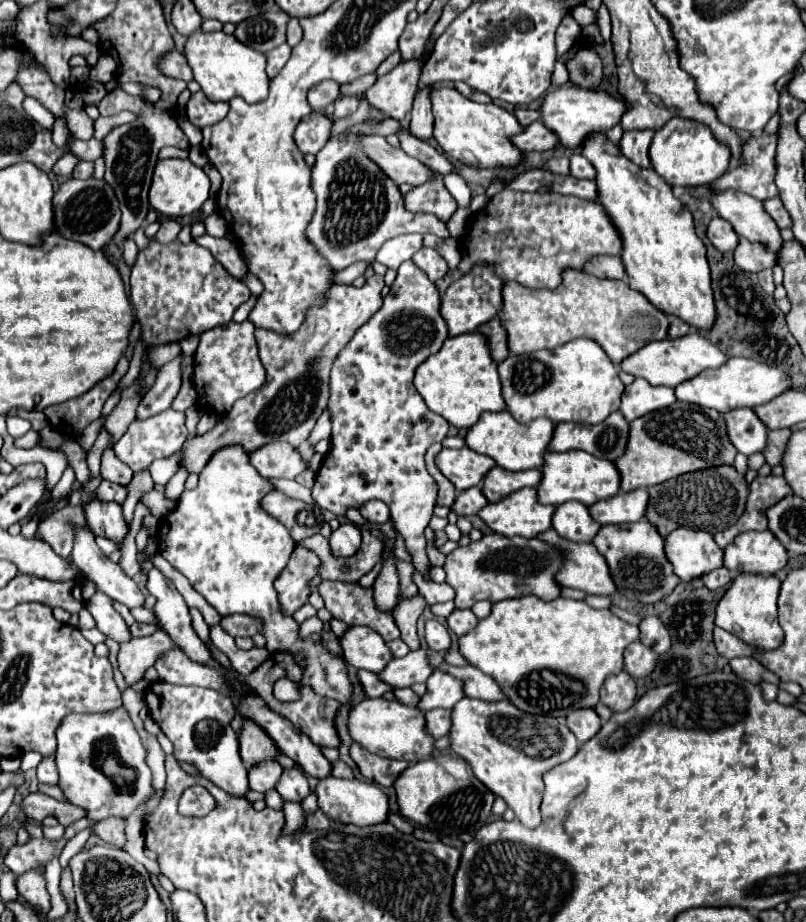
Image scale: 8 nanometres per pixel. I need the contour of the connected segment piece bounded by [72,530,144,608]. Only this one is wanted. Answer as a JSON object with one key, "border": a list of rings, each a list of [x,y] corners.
{"border":[[[90,530],[76,532],[72,560],[106,596],[122,602],[128,608],[144,606],[144,596],[136,582],[128,580],[126,574],[116,572],[116,564],[110,562],[110,558],[96,546],[95,536]]]}

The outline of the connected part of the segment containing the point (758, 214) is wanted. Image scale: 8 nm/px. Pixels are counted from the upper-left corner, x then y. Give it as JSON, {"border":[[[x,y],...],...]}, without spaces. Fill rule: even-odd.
{"border":[[[718,192],[710,198],[718,214],[732,224],[738,236],[760,242],[766,248],[772,248],[772,252],[780,254],[780,248],[784,244],[780,236],[780,228],[776,222],[764,212],[764,206],[760,200],[742,194],[742,192]]]}

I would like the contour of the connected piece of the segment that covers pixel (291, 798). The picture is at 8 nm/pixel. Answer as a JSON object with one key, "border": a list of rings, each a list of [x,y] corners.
{"border":[[[290,768],[290,770],[284,770],[280,782],[276,784],[276,792],[286,802],[302,802],[310,794],[310,786],[302,770]]]}

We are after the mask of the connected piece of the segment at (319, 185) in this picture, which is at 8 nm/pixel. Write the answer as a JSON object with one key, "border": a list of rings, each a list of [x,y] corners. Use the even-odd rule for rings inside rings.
{"border":[[[344,132],[330,138],[316,154],[316,166],[312,168],[312,190],[316,192],[318,206],[306,234],[334,270],[342,270],[358,260],[374,262],[380,246],[400,234],[430,232],[440,238],[450,238],[446,224],[436,216],[412,214],[404,208],[400,188],[384,176],[374,160],[368,160],[360,152],[360,136],[364,134]]]}

